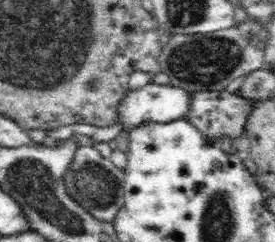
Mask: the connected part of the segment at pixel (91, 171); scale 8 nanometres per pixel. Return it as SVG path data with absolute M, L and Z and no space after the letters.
M81 146L76 150L71 165L64 174L64 185L70 198L83 206L99 221L112 222L124 206L124 172L114 166L109 158L101 156L93 146Z

